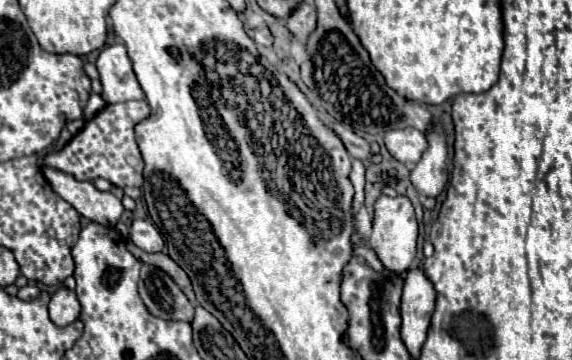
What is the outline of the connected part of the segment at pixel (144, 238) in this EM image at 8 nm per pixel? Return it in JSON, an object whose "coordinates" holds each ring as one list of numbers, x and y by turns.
{"coordinates":[[136,219,130,225,130,239,144,249,146,253,158,253,164,251,164,239,160,235,160,231,156,229,156,225,152,221,146,219]]}

